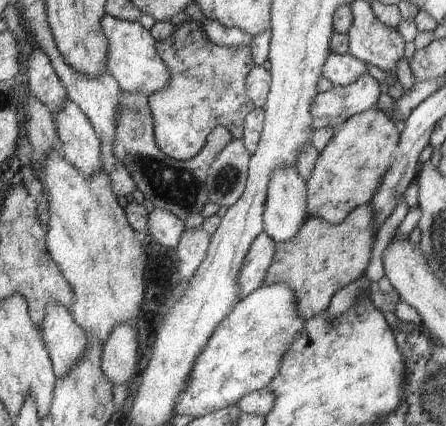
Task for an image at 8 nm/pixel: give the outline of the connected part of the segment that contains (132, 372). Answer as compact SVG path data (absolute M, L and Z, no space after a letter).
M120 323L108 335L101 352L101 369L113 386L136 381L140 370L136 350L136 329L132 324Z

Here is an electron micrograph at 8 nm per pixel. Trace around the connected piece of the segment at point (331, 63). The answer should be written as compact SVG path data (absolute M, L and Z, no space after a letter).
M328 53L321 70L321 76L333 85L348 86L356 82L364 73L368 73L366 63L354 58L350 53Z

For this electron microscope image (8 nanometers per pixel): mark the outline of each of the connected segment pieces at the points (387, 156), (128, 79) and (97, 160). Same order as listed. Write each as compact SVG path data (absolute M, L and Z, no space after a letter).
M368 109L335 124L332 140L319 152L307 186L307 214L339 225L356 207L370 202L391 164L400 128L381 110Z
M104 15L100 24L108 41L106 68L122 91L141 92L148 97L167 87L171 76L165 62L157 53L156 41L149 30L139 21L123 21L110 15Z
M68 98L59 108L51 115L61 140L62 156L84 176L102 171L101 142L88 117Z

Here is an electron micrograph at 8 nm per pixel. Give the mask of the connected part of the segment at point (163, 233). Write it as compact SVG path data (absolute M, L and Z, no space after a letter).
M155 208L148 213L149 233L154 240L169 249L175 249L185 229L181 218L168 211Z

